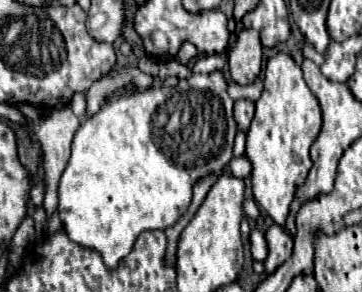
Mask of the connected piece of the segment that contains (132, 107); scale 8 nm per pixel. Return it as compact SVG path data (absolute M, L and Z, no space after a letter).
M223 71L209 75L191 75L177 87L151 87L137 93L121 93L107 101L93 117L85 119L71 145L69 163L59 181L59 219L67 237L81 247L101 253L105 265L115 269L129 255L137 235L147 229L171 227L191 201L193 185L209 173L221 169L233 157L233 139L237 125L233 119L233 99L227 93Z

